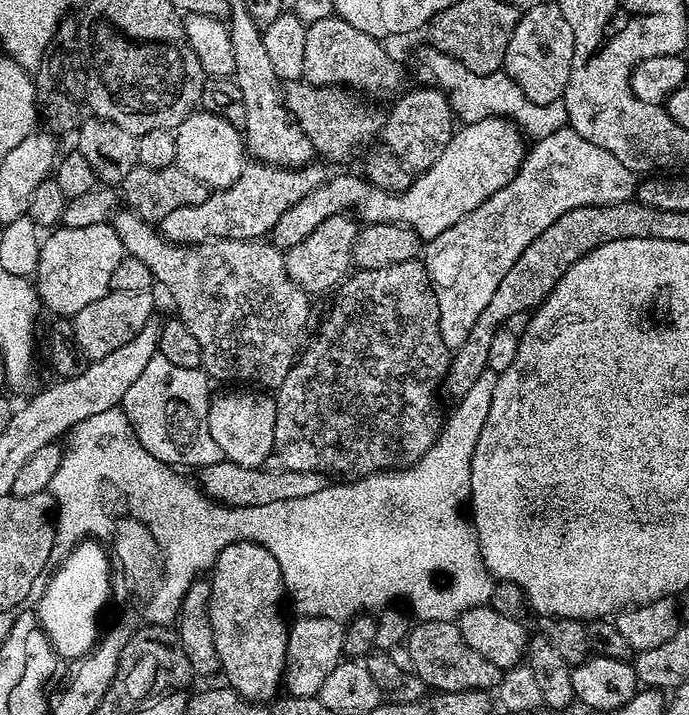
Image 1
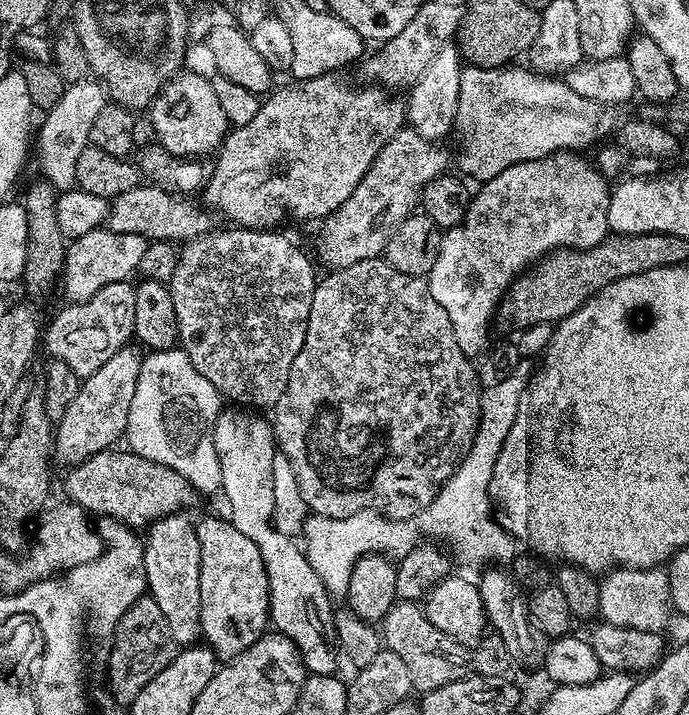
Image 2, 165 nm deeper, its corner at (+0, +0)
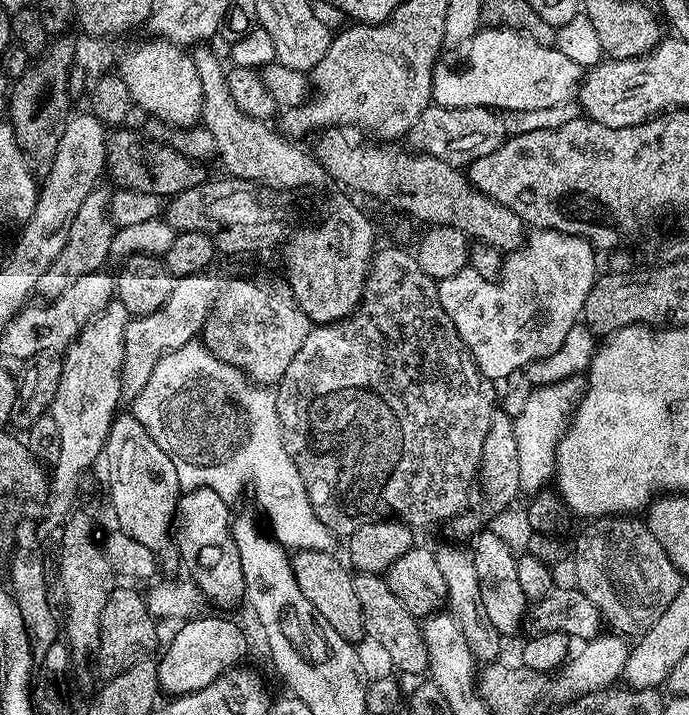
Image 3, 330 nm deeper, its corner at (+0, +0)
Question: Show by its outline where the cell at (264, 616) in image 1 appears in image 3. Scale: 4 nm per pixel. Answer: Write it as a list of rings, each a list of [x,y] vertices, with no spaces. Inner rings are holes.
[[[189,488],[176,503],[176,514],[174,517],[174,548],[180,551],[180,560],[184,568],[189,572],[191,583],[200,589],[205,601],[217,604],[217,609],[228,610],[236,603],[245,599],[244,579],[242,578],[242,558],[238,558],[238,546],[232,537],[232,525],[230,523],[230,506],[214,490],[209,488]]]

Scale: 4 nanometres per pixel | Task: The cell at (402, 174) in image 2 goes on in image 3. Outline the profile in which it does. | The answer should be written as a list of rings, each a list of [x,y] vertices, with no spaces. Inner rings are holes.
[[[429,106],[409,130],[406,140],[417,153],[445,160],[448,164],[467,166],[479,156],[503,146],[506,139],[503,115],[490,108],[442,108]]]

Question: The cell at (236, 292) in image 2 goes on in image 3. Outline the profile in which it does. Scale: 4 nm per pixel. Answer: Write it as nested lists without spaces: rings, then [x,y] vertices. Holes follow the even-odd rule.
[[[240,278],[232,280],[225,285],[215,305],[211,308],[210,314],[204,323],[201,332],[202,343],[211,350],[216,358],[234,365],[255,384],[274,386],[278,384],[290,366],[302,343],[306,340],[311,320],[305,311],[302,310],[297,298],[293,295],[291,288],[285,281],[274,282],[272,280],[248,280]]]

